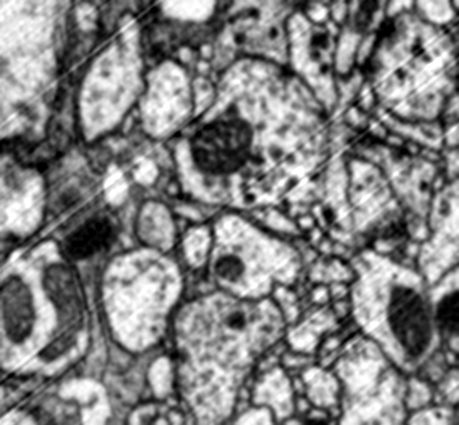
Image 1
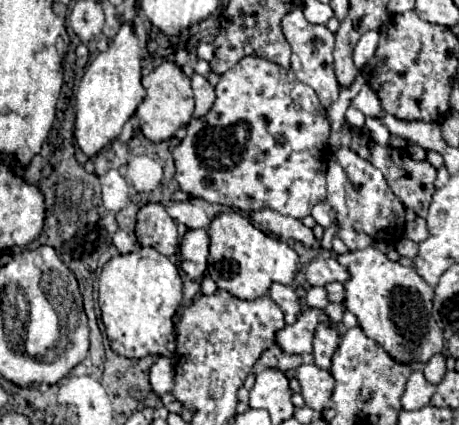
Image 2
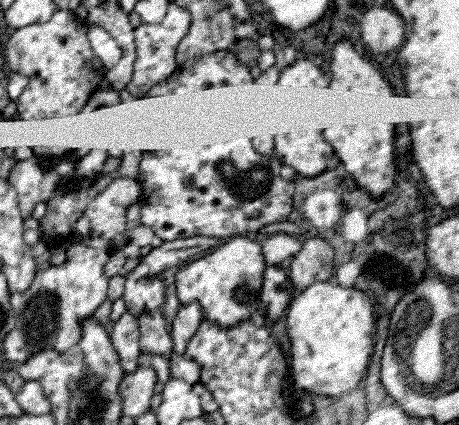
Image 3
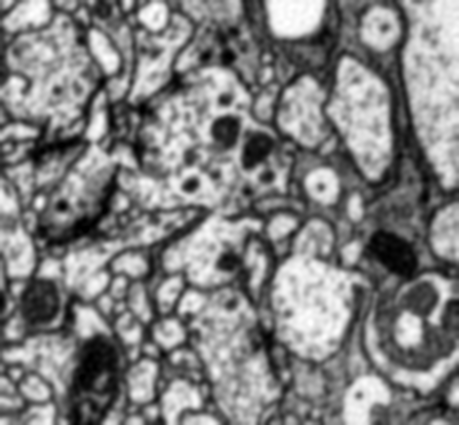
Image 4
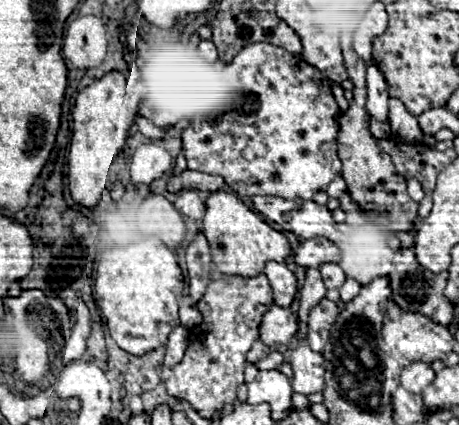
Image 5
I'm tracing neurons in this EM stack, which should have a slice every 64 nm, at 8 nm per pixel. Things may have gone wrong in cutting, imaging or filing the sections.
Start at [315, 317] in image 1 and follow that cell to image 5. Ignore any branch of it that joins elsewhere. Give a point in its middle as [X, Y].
[279, 326]

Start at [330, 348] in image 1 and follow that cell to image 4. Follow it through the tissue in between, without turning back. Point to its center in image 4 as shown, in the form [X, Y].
[128, 330]

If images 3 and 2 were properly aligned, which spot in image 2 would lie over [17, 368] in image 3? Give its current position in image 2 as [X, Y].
[431, 362]

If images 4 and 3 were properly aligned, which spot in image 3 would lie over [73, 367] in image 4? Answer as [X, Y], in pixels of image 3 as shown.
[73, 379]

